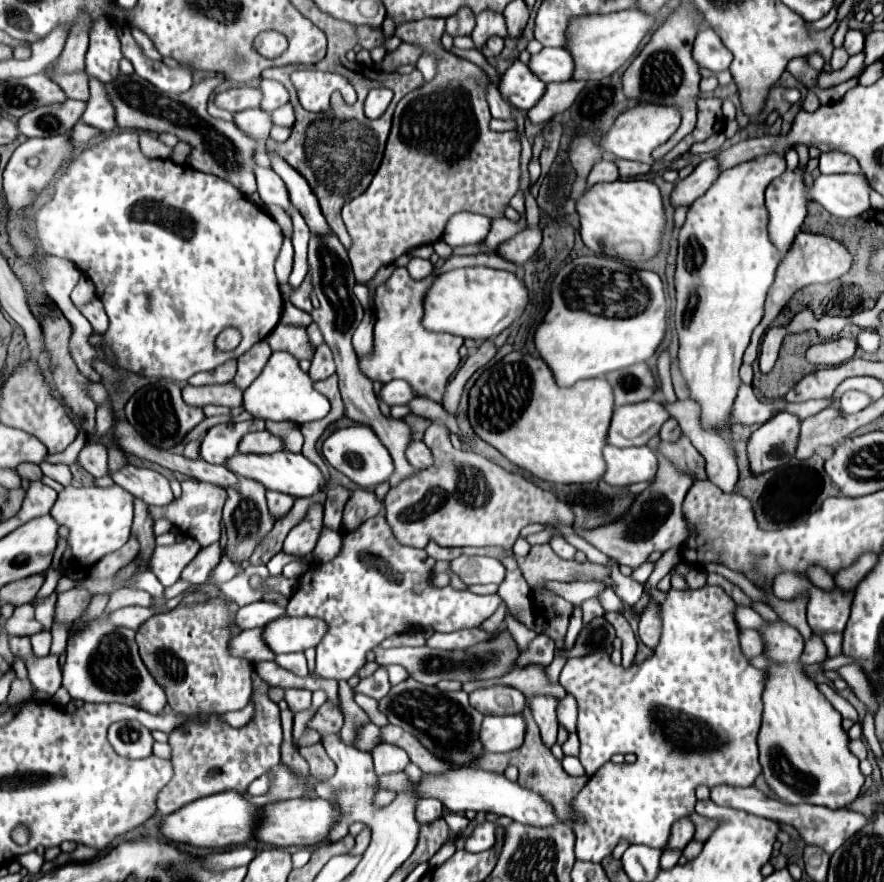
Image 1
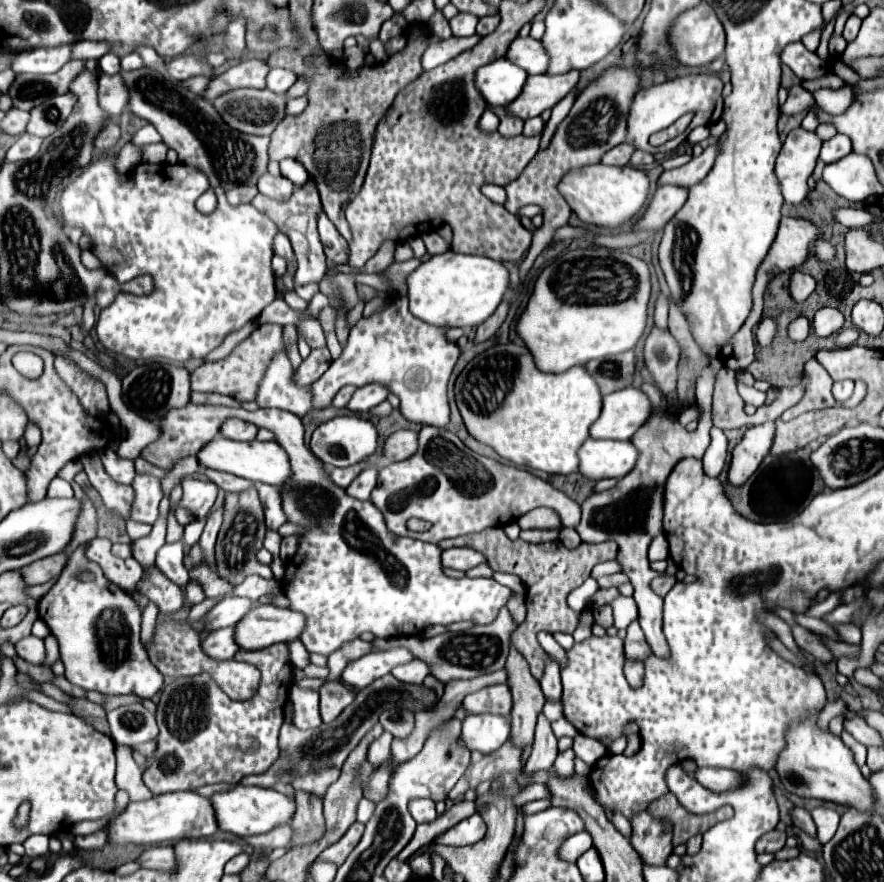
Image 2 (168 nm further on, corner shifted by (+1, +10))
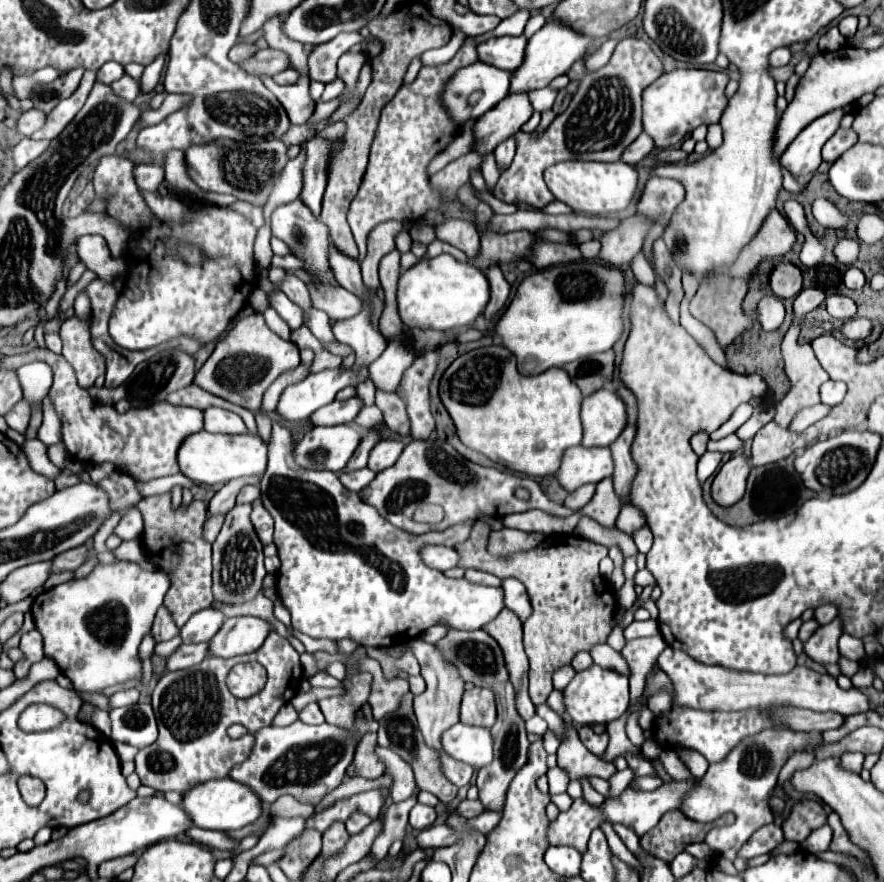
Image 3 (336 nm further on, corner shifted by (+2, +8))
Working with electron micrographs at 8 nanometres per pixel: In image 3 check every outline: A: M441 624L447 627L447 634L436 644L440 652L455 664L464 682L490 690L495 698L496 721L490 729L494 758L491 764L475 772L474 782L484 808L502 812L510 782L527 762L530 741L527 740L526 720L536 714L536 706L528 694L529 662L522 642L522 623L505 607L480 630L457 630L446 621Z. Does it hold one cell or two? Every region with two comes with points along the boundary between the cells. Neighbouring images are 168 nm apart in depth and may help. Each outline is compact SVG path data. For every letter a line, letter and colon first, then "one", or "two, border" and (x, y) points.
A: two, border (482, 629), (493, 638), (502, 652), (504, 664), (515, 693), (516, 710), (525, 720)

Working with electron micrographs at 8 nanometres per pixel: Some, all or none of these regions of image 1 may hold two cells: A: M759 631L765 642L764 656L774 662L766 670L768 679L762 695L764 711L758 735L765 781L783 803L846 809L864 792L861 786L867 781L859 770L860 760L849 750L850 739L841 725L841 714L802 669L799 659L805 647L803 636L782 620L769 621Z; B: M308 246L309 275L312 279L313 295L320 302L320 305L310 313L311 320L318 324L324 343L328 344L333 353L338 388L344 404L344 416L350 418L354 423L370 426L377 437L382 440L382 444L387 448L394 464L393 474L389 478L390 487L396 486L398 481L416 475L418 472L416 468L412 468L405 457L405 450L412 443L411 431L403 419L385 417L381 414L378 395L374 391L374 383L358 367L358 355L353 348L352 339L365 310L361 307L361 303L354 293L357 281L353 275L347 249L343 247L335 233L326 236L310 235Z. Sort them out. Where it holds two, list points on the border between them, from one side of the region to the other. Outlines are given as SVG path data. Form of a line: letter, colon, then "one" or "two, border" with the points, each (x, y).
A: one
B: one

